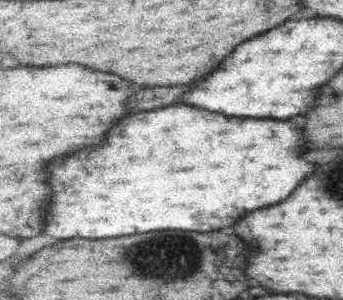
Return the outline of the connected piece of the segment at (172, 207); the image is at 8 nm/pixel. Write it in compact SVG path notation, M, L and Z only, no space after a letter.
M184 103L134 113L116 125L100 149L58 159L48 167L56 195L52 197L46 233L58 239L112 239L166 229L218 231L234 225L248 211L278 205L288 199L294 189L320 167L318 163L306 163L304 153L304 129L288 121L236 119Z

